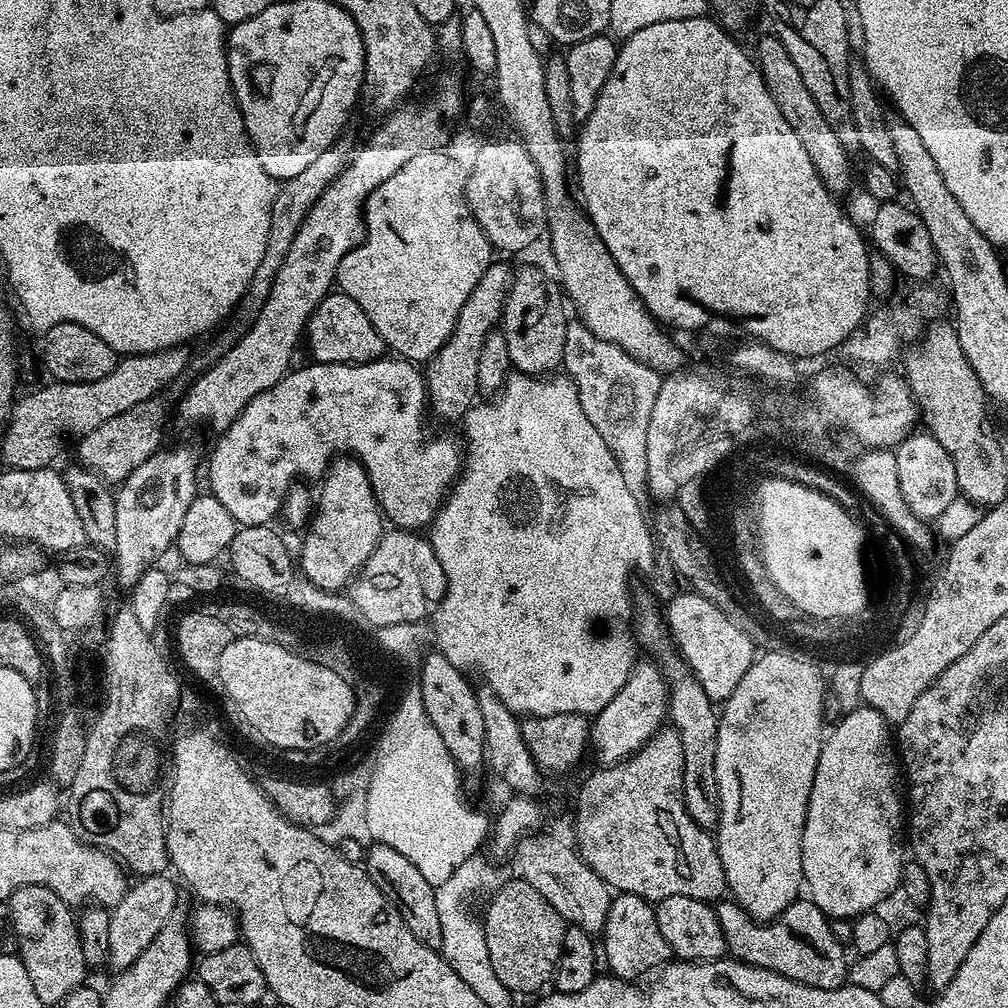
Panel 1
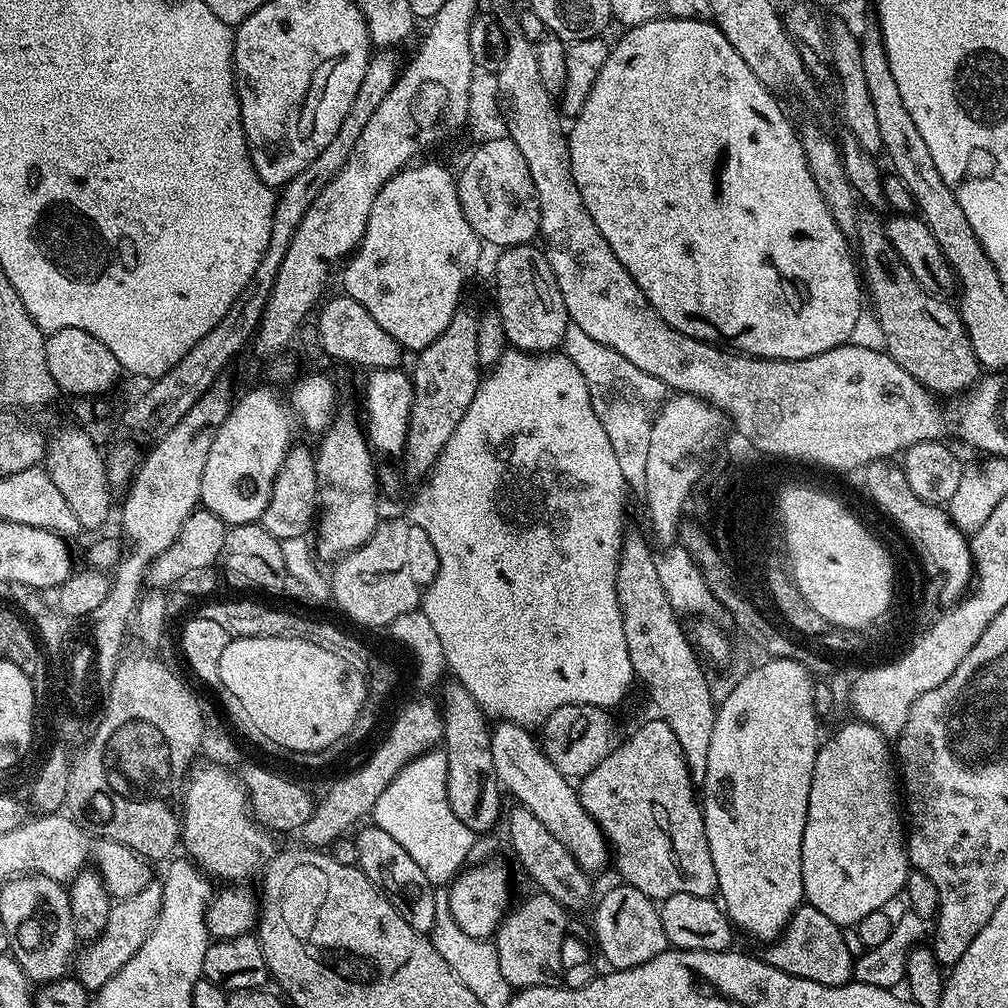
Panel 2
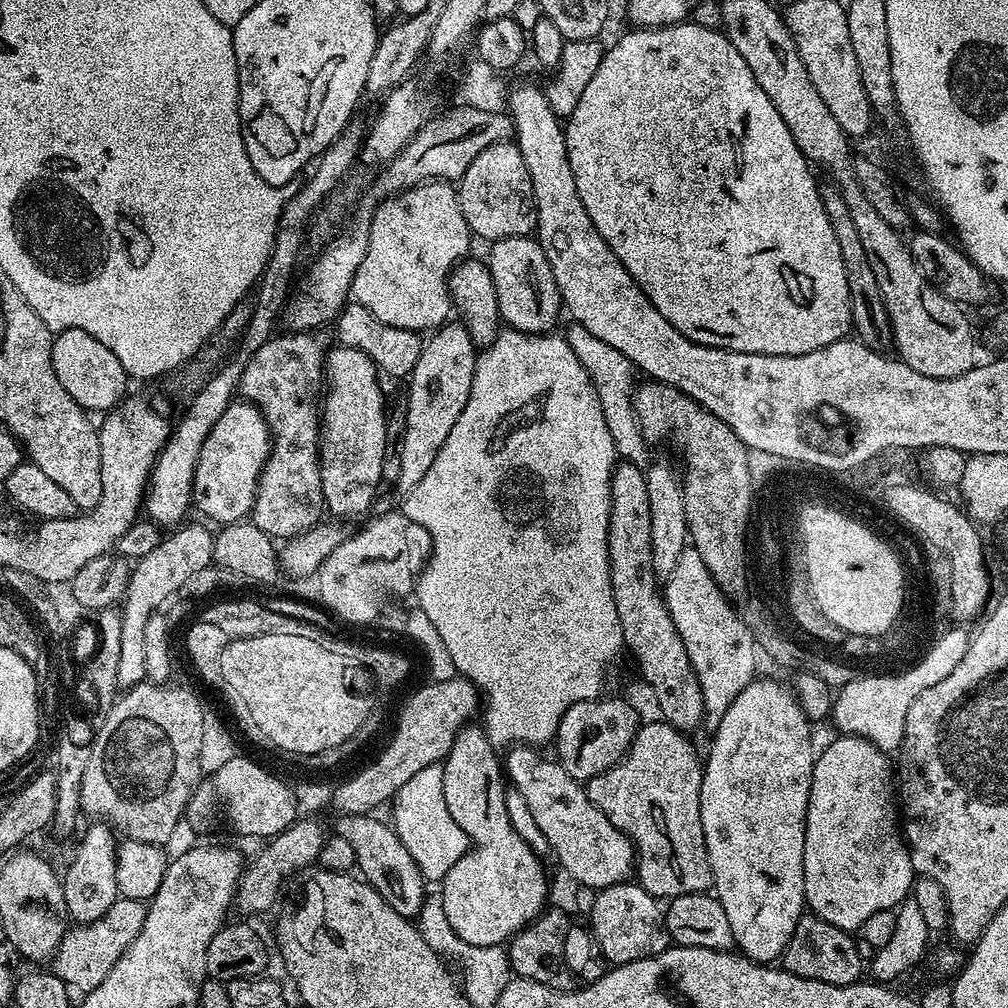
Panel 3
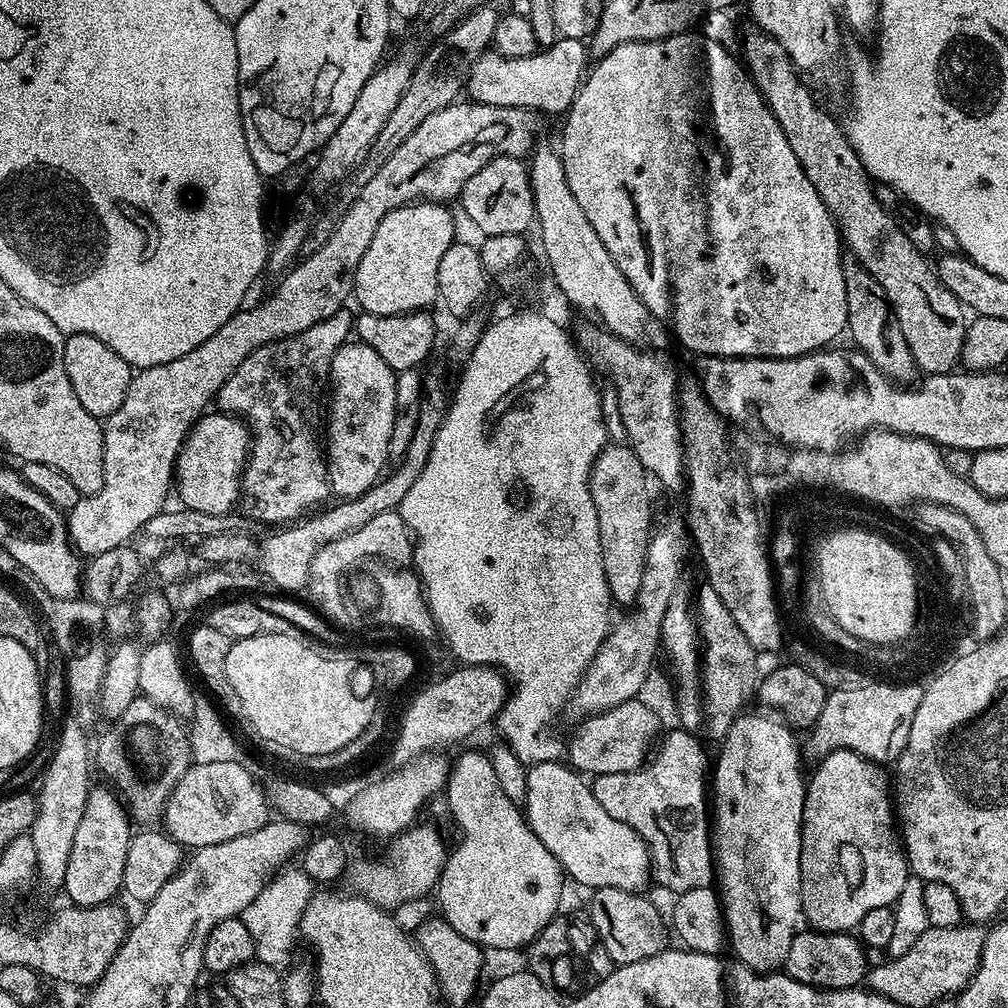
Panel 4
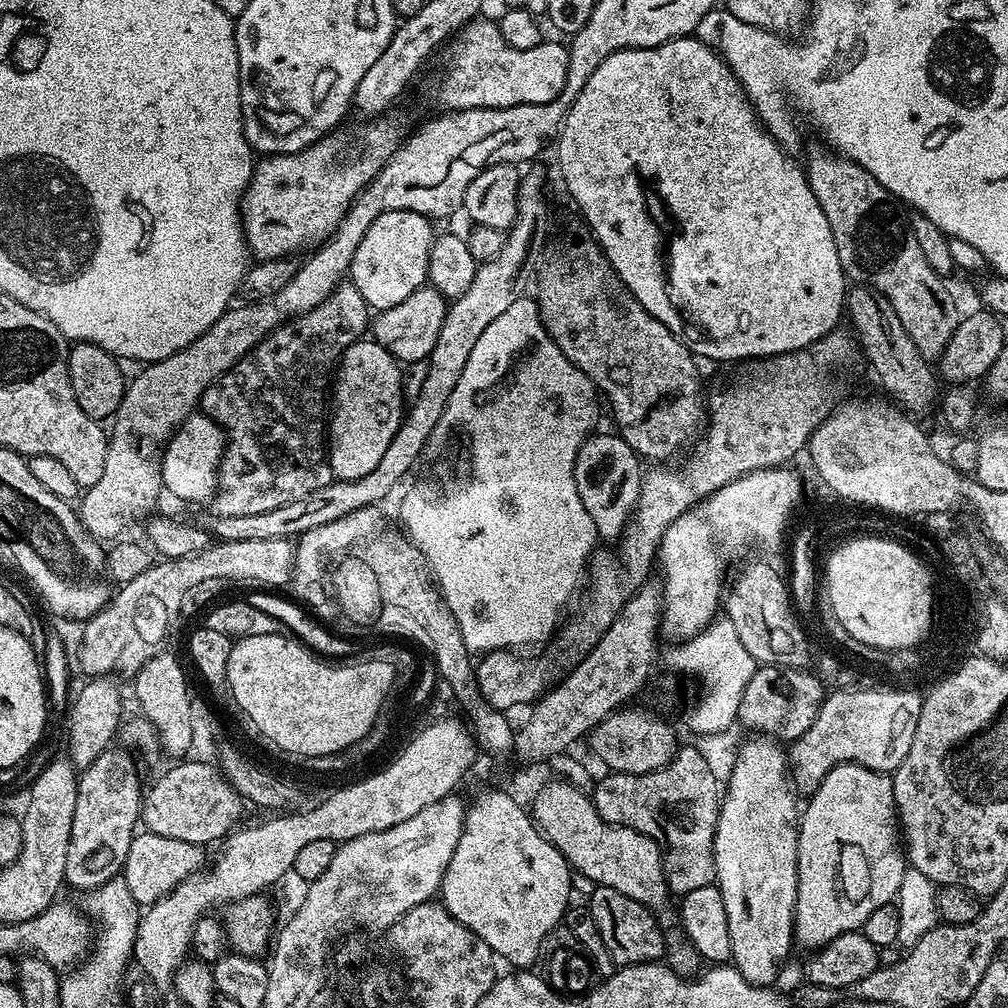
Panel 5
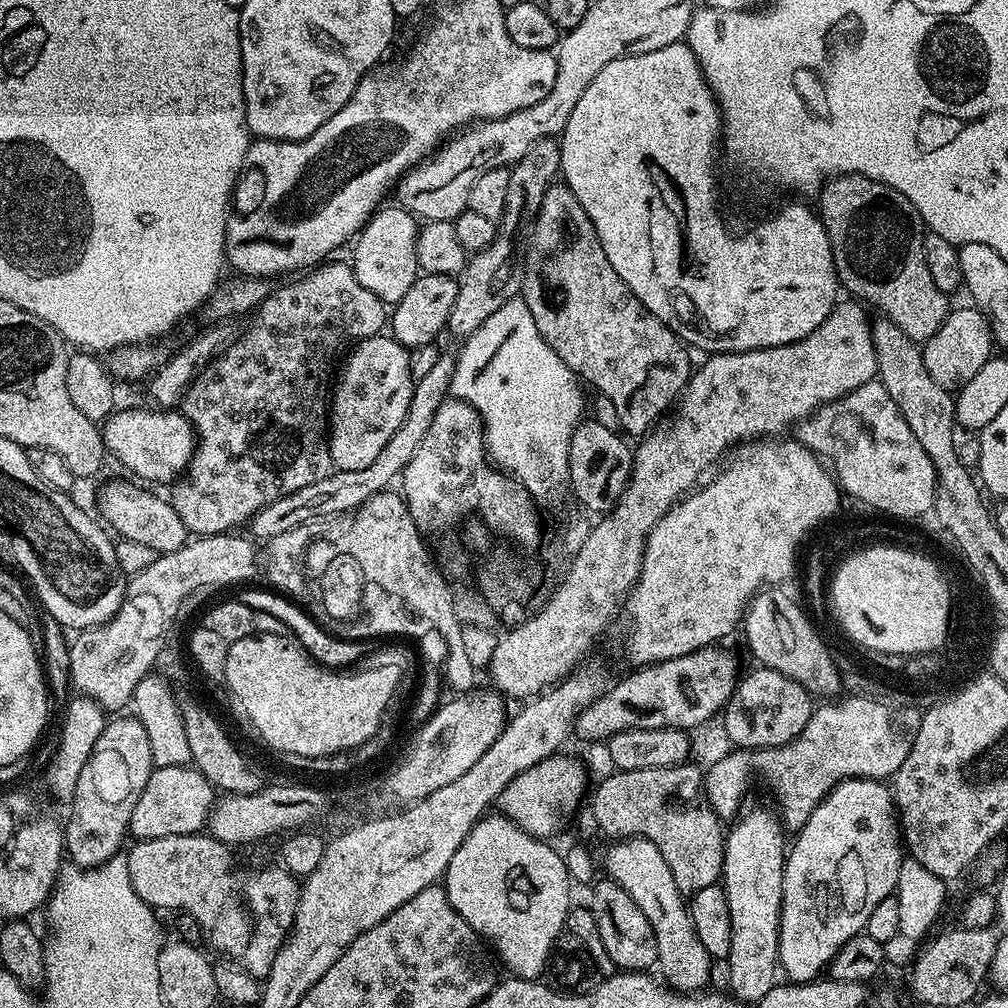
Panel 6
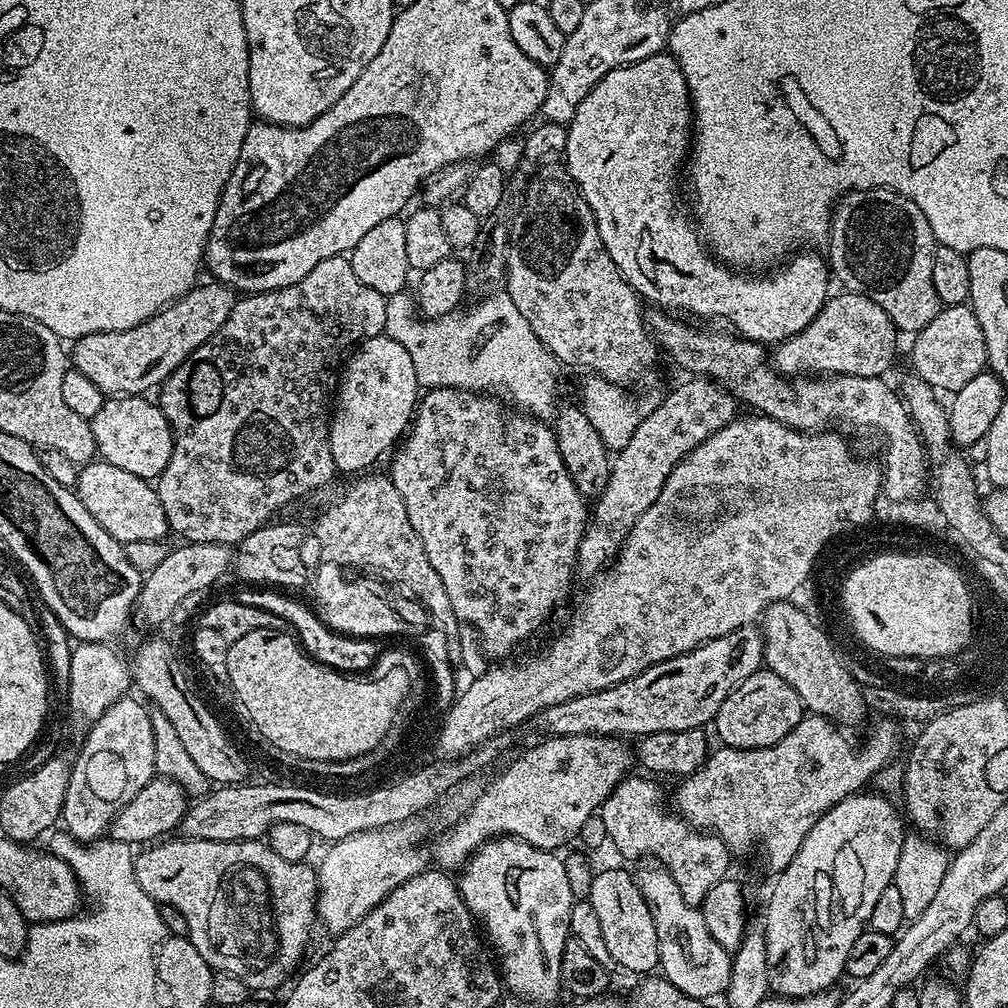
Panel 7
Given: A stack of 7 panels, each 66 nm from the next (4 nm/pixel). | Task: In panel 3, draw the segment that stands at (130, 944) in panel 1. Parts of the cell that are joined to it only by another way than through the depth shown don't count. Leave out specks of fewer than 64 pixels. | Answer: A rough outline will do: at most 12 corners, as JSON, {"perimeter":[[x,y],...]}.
{"perimeter":[[118,898],[69,927],[51,971],[94,990],[138,938],[145,901]]}

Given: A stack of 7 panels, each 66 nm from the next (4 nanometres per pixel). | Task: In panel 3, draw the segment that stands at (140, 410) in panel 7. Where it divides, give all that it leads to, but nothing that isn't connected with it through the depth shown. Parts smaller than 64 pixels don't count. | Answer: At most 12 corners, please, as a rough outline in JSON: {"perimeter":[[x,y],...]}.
{"perimeter":[[231,403],[202,443],[192,504],[243,521],[272,442],[253,404]]}

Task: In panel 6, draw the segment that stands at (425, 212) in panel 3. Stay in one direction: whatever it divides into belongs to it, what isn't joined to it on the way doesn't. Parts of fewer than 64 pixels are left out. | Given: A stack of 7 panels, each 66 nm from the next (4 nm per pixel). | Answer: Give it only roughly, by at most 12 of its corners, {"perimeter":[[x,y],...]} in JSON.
{"perimeter":[[381,207],[355,237],[358,282],[395,306],[418,275],[417,217]]}

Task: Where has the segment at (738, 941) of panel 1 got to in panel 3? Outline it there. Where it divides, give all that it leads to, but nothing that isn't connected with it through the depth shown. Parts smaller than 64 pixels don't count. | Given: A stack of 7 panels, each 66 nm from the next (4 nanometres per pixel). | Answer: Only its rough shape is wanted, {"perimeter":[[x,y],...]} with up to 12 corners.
{"perimeter":[[801,916],[783,971],[857,983],[862,959],[845,929]]}

